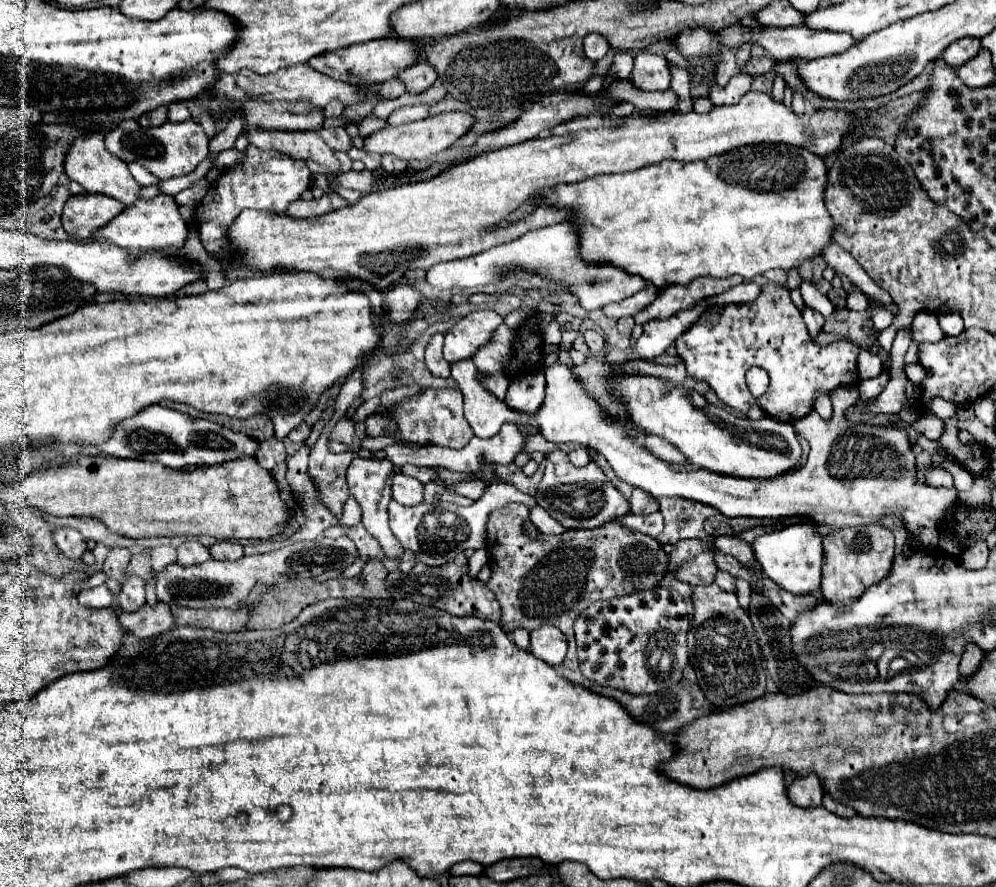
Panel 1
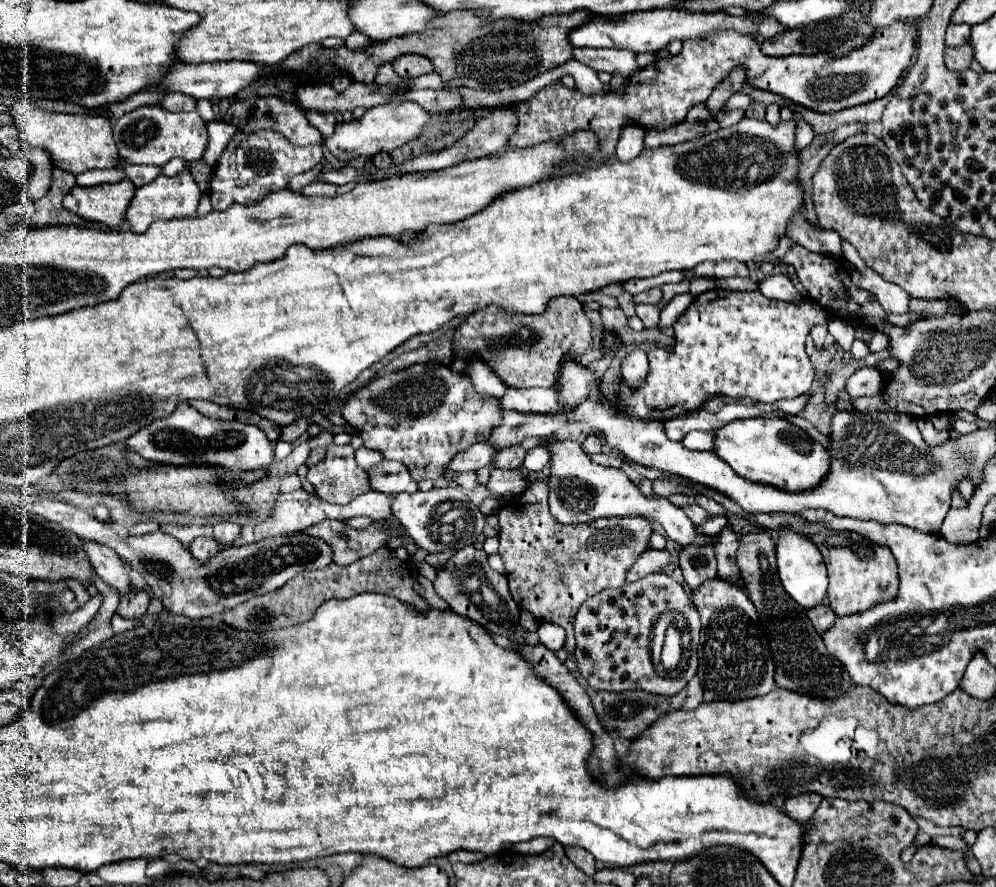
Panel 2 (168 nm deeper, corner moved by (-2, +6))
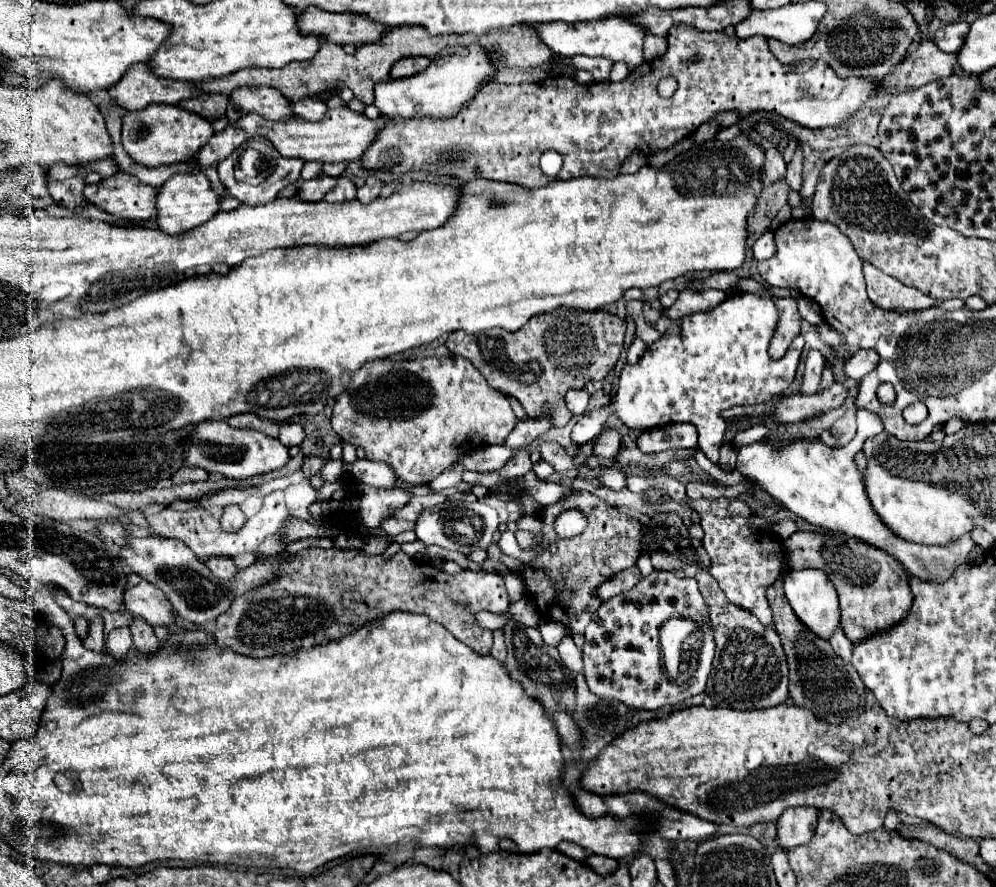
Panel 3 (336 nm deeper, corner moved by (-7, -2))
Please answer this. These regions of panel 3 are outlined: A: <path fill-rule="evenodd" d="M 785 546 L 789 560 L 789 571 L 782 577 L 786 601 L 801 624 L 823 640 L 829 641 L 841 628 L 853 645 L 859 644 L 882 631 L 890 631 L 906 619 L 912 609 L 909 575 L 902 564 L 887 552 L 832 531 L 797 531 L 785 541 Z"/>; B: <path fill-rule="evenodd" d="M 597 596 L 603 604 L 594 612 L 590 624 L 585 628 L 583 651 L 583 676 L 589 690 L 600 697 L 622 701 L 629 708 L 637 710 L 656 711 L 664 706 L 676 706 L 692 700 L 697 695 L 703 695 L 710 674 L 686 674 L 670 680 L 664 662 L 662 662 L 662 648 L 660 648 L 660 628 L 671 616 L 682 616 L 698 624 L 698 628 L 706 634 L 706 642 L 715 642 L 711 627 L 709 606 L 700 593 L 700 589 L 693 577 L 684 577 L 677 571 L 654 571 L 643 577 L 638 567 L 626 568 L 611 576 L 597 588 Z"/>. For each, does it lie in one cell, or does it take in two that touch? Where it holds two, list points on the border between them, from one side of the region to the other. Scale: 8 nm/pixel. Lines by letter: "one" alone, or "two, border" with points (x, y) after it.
A: two, border (789, 569), (816, 568), (825, 574), (835, 588), (838, 598), (840, 627)
B: two, border (642, 576), (632, 587), (613, 595), (603, 602)

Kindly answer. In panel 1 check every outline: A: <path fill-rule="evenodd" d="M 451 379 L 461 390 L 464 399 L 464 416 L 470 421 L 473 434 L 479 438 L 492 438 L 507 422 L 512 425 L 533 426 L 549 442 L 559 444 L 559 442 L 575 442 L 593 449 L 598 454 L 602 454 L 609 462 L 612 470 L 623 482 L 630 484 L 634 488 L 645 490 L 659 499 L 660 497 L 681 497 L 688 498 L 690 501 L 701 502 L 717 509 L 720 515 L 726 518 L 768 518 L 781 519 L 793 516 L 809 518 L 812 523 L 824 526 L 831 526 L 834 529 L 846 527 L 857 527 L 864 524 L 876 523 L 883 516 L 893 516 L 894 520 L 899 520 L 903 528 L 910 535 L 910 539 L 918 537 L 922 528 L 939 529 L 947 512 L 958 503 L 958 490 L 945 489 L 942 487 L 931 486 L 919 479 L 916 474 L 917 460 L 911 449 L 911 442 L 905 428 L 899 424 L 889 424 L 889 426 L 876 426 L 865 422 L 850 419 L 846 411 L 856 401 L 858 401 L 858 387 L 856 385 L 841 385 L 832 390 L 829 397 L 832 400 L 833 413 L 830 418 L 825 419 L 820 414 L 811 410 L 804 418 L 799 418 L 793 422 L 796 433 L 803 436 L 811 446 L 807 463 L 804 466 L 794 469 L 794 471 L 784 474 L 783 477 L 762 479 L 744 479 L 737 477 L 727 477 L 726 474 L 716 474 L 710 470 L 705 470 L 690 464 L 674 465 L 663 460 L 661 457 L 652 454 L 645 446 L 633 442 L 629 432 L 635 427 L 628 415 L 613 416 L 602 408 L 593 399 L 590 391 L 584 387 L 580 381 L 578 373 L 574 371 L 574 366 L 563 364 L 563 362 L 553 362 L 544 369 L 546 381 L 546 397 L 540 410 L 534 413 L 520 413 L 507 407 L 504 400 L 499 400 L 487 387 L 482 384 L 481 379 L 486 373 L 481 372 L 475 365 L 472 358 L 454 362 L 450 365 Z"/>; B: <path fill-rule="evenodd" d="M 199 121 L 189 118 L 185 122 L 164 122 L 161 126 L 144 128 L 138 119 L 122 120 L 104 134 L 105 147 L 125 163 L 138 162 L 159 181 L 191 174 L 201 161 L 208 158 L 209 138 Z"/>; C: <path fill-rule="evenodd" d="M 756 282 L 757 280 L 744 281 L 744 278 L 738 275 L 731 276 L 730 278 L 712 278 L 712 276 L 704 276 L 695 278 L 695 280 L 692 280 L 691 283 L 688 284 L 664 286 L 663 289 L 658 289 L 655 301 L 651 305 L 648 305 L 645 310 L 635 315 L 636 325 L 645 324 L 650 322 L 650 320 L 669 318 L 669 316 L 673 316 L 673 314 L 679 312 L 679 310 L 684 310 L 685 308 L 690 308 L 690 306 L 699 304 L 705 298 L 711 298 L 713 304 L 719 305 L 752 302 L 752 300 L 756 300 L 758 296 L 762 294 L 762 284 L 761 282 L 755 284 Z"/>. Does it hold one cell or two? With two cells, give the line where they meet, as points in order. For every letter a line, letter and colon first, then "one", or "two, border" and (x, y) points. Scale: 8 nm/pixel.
A: one
B: one
C: two, border (743, 282), (732, 285), (708, 297)

